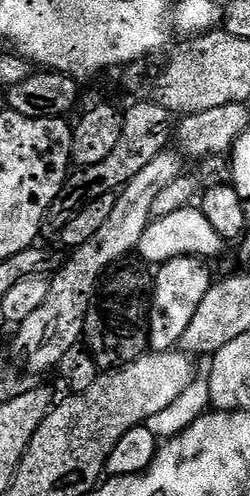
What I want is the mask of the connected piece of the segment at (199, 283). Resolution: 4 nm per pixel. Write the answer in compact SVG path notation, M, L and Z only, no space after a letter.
M183 255L159 264L154 271L154 282L148 308L148 346L152 351L176 349L182 335L189 328L202 297L214 282L203 258Z

